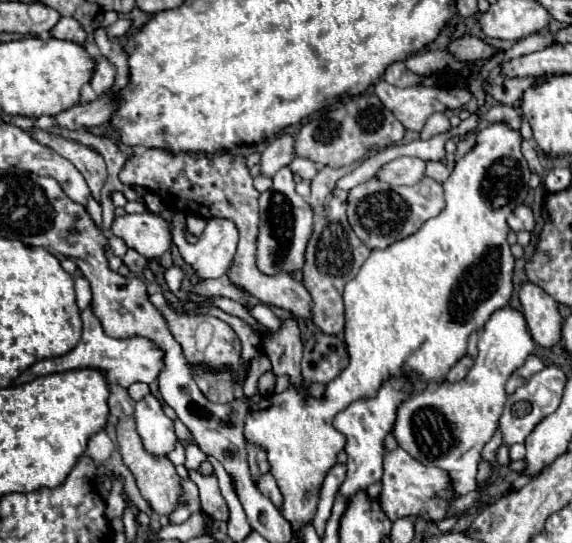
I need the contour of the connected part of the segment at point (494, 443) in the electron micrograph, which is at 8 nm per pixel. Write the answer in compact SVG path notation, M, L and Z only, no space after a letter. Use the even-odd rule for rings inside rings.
M500 429L494 433L494 437L486 443L486 447L484 447L484 451L482 451L482 457L484 459L488 459L488 461L494 461L494 455L496 455L496 449L502 445L502 433L500 433Z

